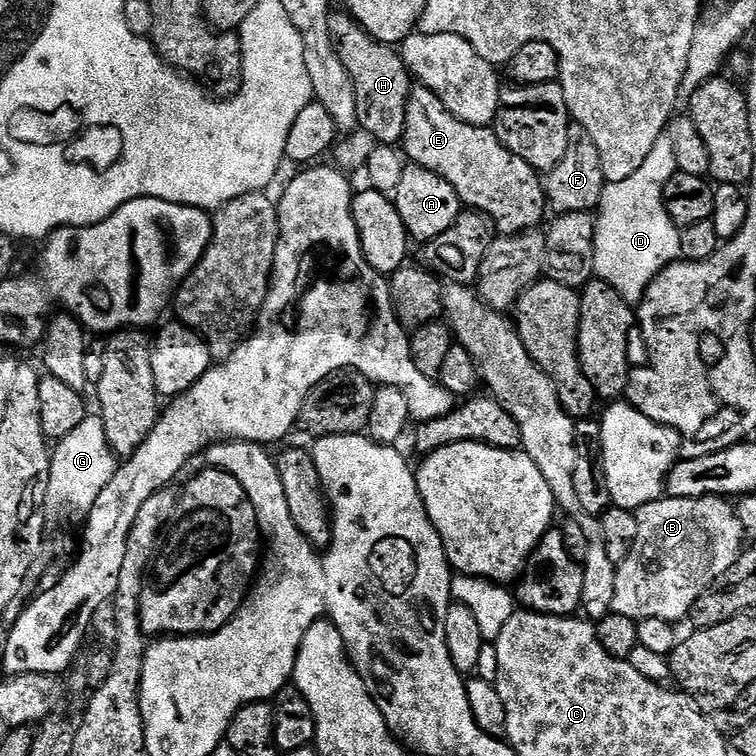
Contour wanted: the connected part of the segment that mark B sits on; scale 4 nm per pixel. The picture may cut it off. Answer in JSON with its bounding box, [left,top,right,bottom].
[614,496,746,622]

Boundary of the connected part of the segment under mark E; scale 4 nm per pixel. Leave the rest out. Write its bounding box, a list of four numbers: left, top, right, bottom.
[402,86,546,236]

